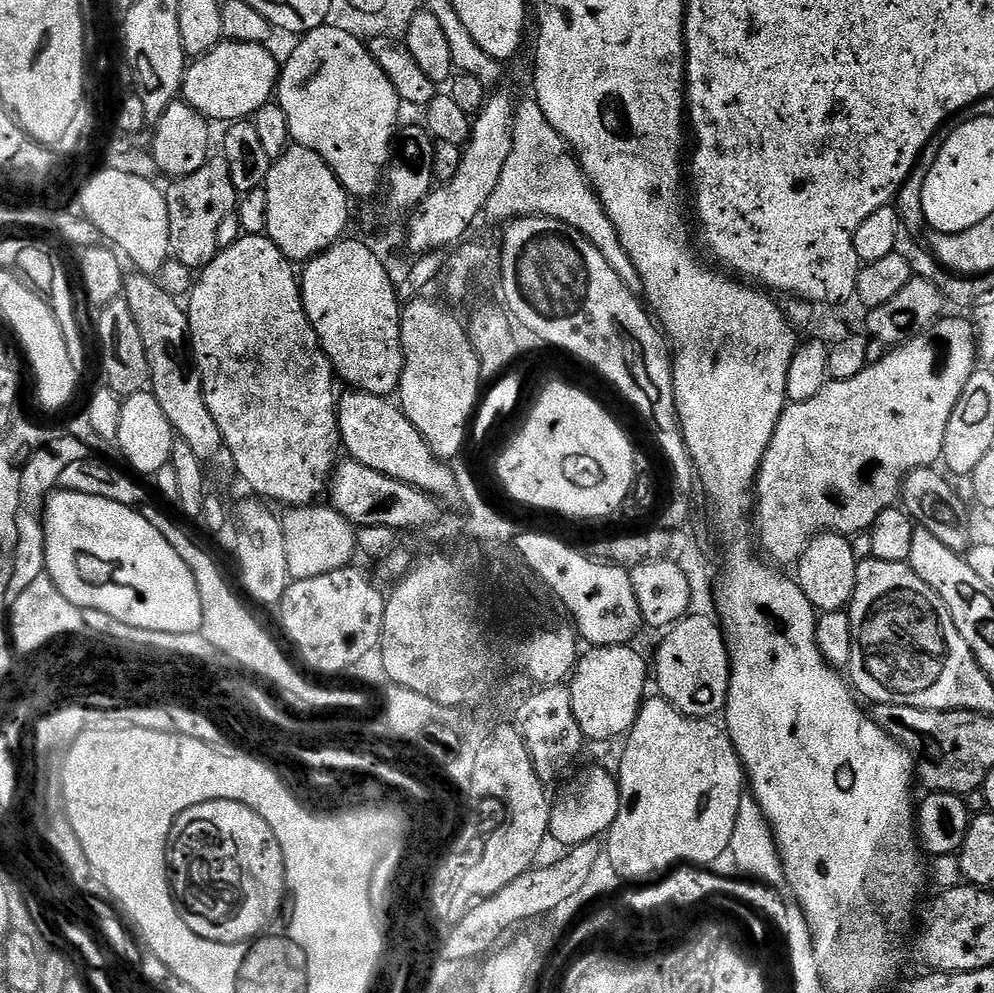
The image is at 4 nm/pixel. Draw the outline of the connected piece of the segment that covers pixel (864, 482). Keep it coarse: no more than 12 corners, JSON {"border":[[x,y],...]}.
{"border":[[941,318],[789,403],[754,485],[773,565],[867,532],[944,455],[978,337]]}

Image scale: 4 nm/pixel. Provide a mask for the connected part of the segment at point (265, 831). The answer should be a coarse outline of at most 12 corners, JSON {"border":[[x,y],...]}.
{"border":[[232,796],[180,808],[168,900],[246,946],[292,896],[272,820]]}

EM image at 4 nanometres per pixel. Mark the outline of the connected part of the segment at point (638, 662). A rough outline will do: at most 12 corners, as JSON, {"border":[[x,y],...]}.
{"border":[[589,647],[570,677],[585,741],[627,737],[650,664]]}

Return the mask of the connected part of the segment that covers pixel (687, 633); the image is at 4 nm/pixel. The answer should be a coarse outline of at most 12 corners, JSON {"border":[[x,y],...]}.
{"border":[[689,614],[663,633],[659,695],[687,716],[728,702],[724,629]]}

